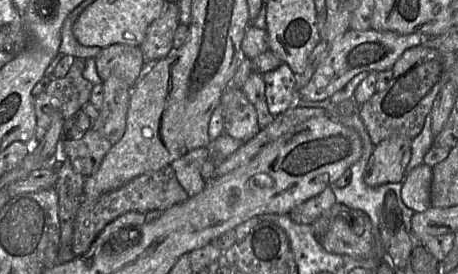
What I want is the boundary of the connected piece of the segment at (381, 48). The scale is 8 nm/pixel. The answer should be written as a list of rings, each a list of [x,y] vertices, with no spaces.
[[[372,28],[364,31],[349,29],[334,42],[307,85],[298,90],[298,98],[306,101],[329,99],[361,72],[382,72],[392,69],[395,62],[407,49],[421,45],[423,40],[424,37],[418,33],[403,35],[392,31],[377,31]]]

